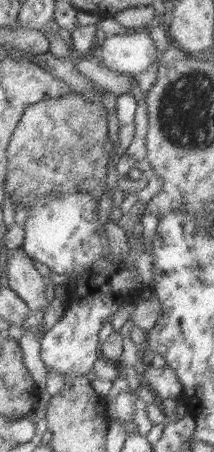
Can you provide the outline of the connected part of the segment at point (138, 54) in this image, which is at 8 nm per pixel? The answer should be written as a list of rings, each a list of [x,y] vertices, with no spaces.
[[[151,28],[131,35],[110,35],[96,48],[101,63],[123,74],[137,76],[159,57]]]

